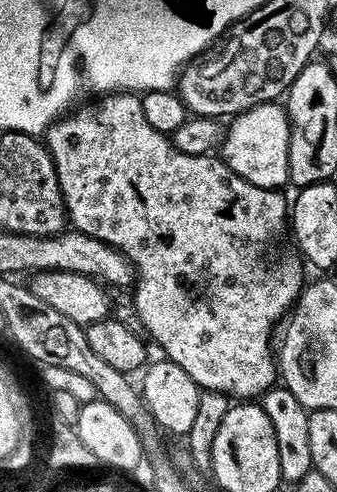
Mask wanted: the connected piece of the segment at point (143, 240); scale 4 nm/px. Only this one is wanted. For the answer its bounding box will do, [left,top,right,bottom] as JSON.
[44,93,304,401]

